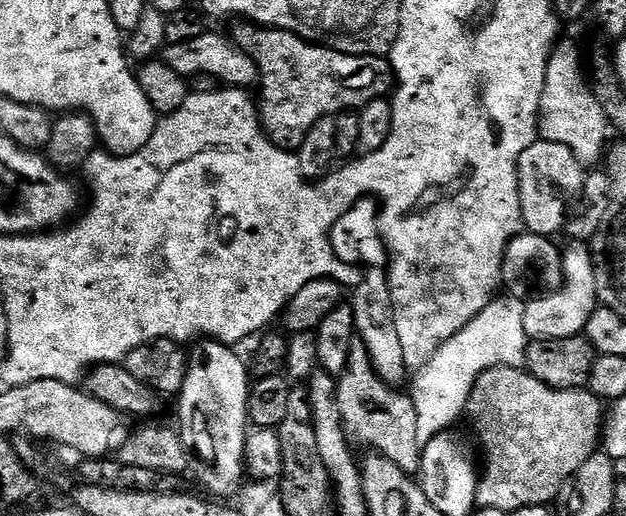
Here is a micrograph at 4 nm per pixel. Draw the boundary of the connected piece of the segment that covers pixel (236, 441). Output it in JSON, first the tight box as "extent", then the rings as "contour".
{"extent":[177,341,249,500],"contour":[[[196,341],[189,350],[185,384],[177,395],[177,430],[188,454],[194,459],[193,472],[195,470],[200,484],[211,493],[208,495],[219,500],[226,499],[223,497],[233,493],[242,484],[243,476],[245,478],[244,454],[249,435],[249,366],[231,350],[234,349],[226,342]]]}

